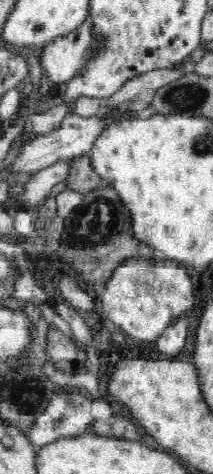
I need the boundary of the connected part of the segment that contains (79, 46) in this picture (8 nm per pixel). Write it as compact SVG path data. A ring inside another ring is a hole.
M90 17L67 34L46 40L41 45L42 51L40 51L38 61L40 61L44 75L48 77L48 83L53 87L58 87L58 85L62 87L62 85L70 83L74 77L84 77L90 61L94 59L96 53L106 49L106 43L108 43L108 36L94 32L94 20Z

